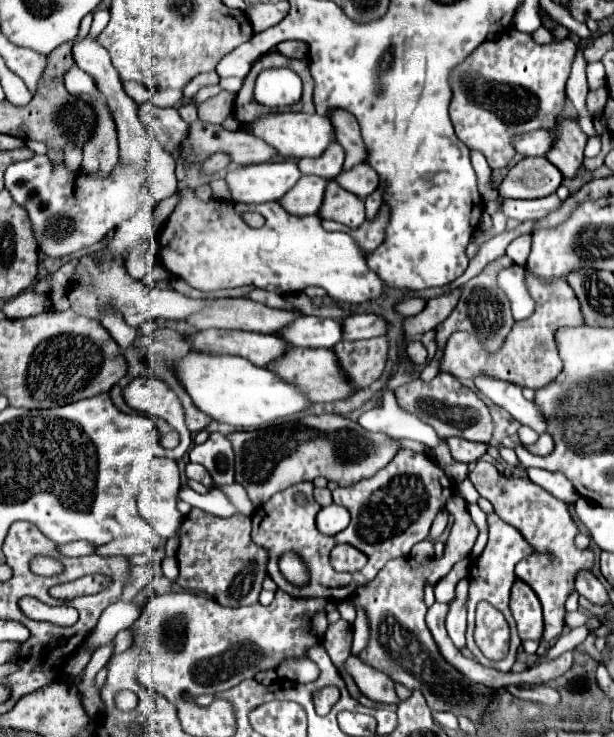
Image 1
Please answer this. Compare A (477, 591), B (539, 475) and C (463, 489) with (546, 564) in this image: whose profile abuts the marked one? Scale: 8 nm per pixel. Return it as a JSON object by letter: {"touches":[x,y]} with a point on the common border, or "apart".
{"A":{"touches":[523,537]},"B":{"touches":[545,490]},"C":{"touches":[474,486]}}

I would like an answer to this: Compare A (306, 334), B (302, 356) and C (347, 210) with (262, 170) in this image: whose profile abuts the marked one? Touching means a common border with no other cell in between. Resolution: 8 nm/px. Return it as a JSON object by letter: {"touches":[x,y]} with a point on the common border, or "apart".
{"A":"apart","B":"apart","C":"apart"}

